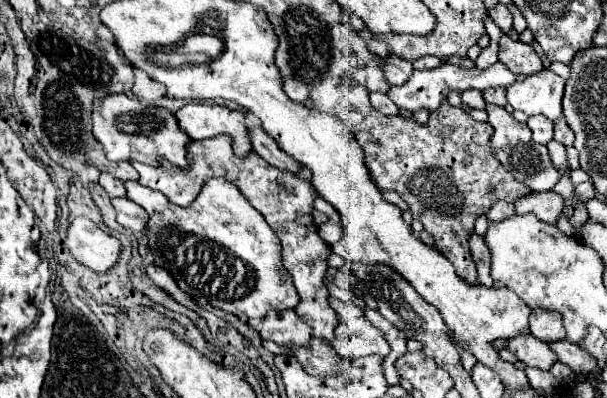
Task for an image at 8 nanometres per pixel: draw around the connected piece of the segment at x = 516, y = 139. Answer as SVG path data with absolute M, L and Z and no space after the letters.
M487 106L487 114L489 114L489 124L493 126L493 152L497 154L499 162L523 184L527 184L531 190L535 192L545 192L551 190L557 182L557 170L553 170L553 164L549 162L549 154L547 148L541 144L533 144L531 142L531 130L527 128L527 124L517 122L505 108L501 106Z

